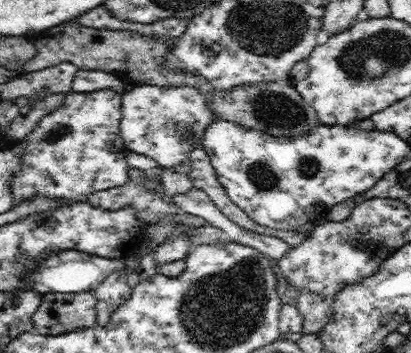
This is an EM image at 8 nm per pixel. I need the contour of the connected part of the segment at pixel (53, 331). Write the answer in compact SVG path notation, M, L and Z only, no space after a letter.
M93 290L85 292L49 292L42 296L39 308L33 314L35 331L53 336L96 325L96 296Z

